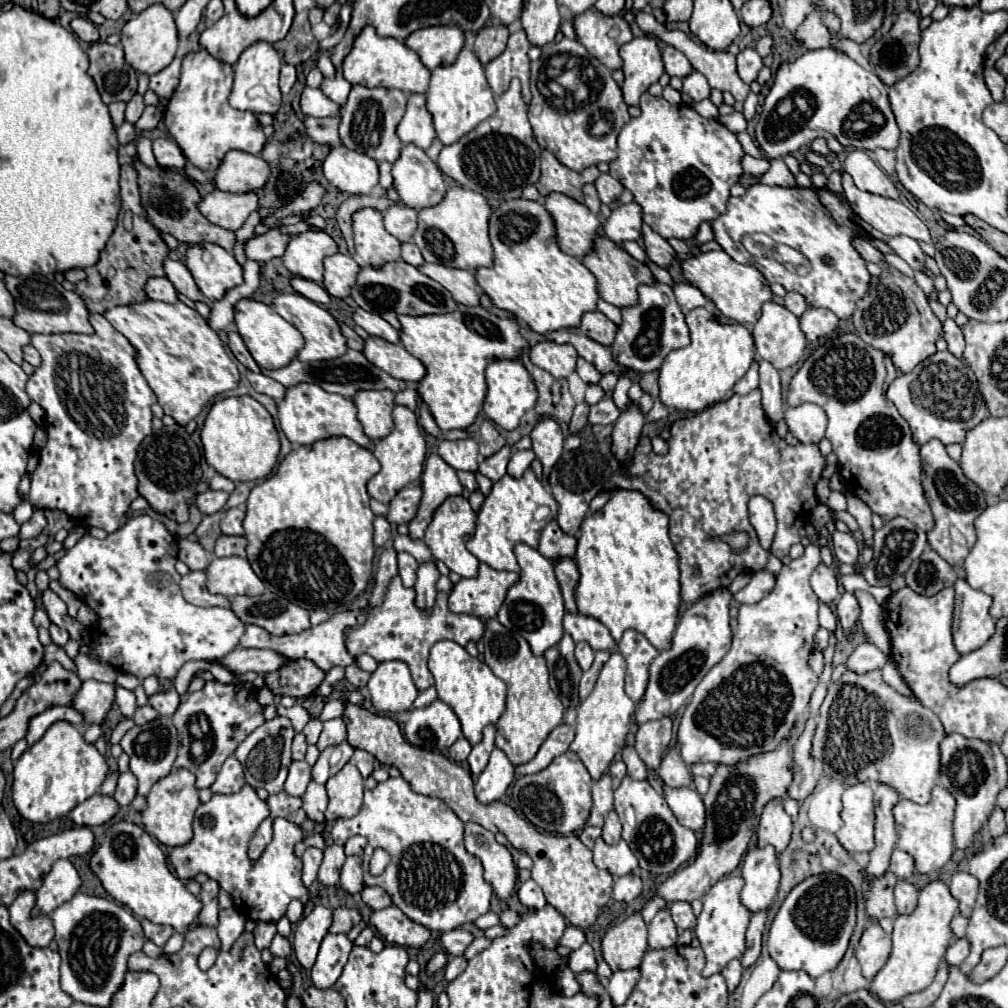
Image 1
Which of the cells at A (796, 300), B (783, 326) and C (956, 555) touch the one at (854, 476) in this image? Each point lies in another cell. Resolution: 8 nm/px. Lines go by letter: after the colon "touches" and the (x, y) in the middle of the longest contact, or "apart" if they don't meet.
A: apart
B: touches (802, 360)
C: touches (931, 512)

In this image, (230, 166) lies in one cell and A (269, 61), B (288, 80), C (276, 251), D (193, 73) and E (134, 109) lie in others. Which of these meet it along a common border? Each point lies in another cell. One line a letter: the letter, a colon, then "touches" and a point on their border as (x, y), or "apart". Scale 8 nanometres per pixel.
A: apart
B: apart
C: apart
D: touches (236, 150)
E: apart

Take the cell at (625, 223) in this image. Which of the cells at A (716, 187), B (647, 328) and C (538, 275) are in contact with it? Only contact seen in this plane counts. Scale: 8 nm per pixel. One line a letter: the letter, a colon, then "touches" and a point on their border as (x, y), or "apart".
A: touches (641, 210)
B: apart
C: apart

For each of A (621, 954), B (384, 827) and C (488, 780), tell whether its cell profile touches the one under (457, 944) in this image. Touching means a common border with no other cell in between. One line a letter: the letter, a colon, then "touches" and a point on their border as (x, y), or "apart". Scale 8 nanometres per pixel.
A: apart
B: touches (450, 930)
C: apart

